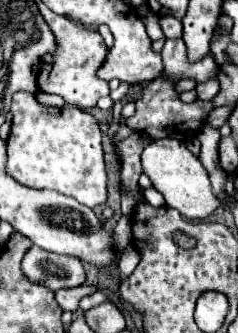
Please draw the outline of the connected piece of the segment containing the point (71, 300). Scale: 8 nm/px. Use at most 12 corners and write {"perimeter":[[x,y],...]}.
{"perimeter":[[81,285],[56,292],[56,302],[62,310],[78,310],[82,296],[97,288]]}

